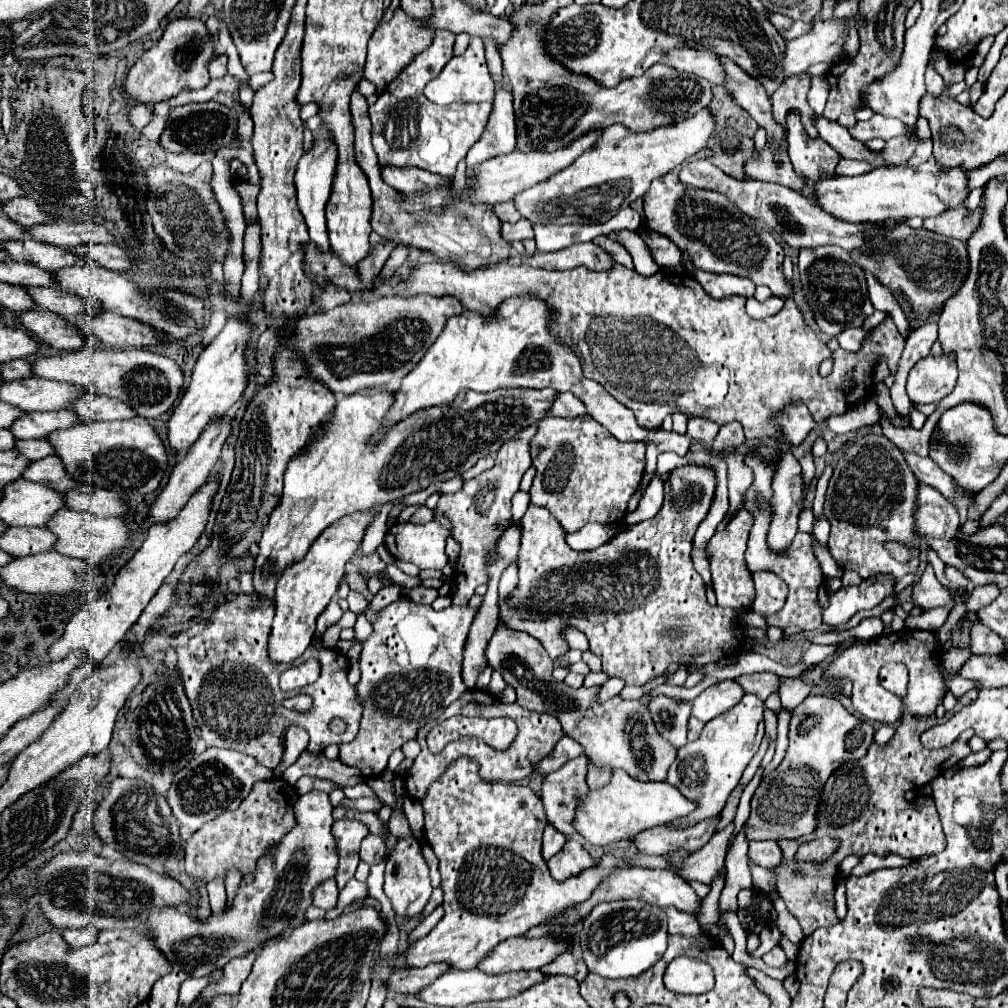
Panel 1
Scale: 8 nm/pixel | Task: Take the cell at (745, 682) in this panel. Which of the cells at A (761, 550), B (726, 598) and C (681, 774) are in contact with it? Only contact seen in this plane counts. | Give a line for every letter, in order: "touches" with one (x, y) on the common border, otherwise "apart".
A: apart
B: apart
C: touches (755, 694)

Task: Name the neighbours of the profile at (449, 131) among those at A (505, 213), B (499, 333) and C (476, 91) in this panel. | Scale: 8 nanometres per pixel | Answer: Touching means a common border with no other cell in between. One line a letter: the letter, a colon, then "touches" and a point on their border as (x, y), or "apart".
A: apart
B: apart
C: touches (454, 102)

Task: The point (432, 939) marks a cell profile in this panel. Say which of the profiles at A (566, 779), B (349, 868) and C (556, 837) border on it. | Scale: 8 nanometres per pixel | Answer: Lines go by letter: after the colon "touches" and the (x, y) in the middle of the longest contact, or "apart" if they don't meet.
A: touches (544, 809)
B: apart
C: touches (542, 842)

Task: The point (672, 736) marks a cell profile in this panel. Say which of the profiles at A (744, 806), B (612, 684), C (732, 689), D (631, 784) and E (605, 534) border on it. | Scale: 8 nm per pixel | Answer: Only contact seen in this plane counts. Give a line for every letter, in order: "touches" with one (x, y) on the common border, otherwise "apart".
A: apart
B: apart
C: touches (691, 709)
D: apart
E: apart

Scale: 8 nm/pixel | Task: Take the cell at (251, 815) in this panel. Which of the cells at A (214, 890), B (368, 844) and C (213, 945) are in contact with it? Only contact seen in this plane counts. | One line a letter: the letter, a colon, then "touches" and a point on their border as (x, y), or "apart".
A: touches (215, 878)
B: apart
C: touches (281, 840)

